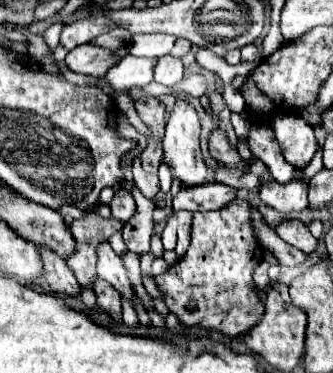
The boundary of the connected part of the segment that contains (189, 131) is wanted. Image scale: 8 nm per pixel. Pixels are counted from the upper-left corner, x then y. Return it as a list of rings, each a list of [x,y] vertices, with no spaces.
[[[177,102],[169,116],[165,138],[163,138],[163,162],[167,164],[171,178],[179,180],[183,188],[203,186],[205,182],[209,182],[209,168],[205,166],[201,148],[199,148],[199,130],[201,130],[199,118],[193,106],[189,106],[187,102]]]

